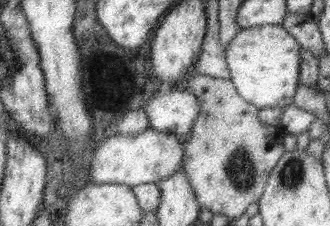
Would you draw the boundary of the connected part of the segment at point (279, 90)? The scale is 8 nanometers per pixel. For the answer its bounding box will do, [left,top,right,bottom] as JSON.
[225,24,301,110]

